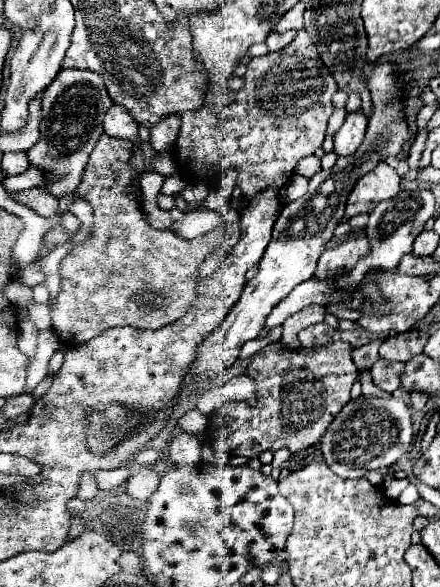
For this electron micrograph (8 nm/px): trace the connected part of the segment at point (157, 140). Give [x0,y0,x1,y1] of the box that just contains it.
[151,116,181,152]

